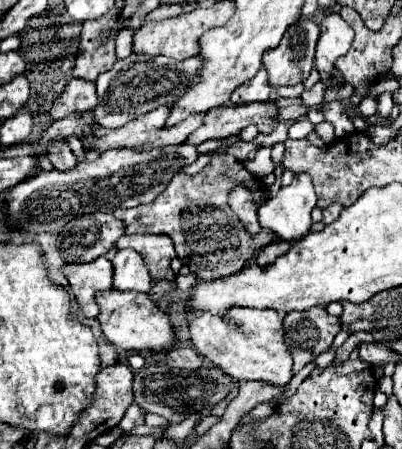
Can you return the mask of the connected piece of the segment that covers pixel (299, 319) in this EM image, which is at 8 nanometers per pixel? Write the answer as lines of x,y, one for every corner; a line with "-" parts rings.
314,307
314,311
294,311
284,317
286,345
290,347
294,359
294,373
298,373
306,363
314,361
324,353
336,333
340,331
340,319
326,313
326,307

